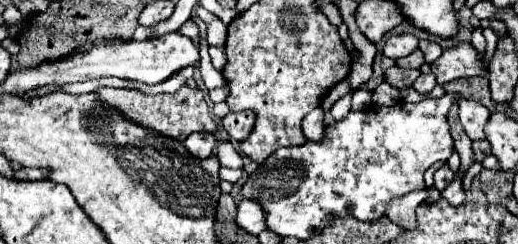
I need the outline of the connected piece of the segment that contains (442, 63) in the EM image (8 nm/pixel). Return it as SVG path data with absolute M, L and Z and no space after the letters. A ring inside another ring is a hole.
M458 43L452 49L444 49L444 53L432 63L432 73L436 75L438 85L444 85L452 79L488 75L488 67L484 63L484 55L474 49L472 43Z

